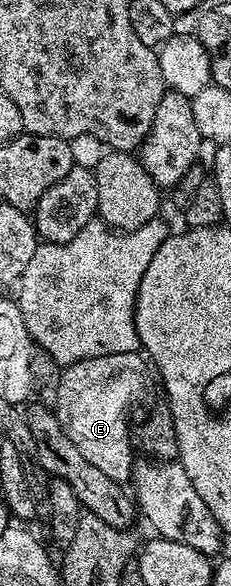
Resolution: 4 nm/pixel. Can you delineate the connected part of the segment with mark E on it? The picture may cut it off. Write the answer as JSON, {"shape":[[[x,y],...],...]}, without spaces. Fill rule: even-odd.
{"shape":[[[139,351],[131,353],[117,353],[116,355],[93,357],[92,359],[77,361],[62,368],[63,376],[61,377],[61,385],[57,393],[57,401],[53,405],[53,413],[58,417],[60,425],[65,429],[65,433],[69,437],[69,441],[73,441],[73,445],[77,445],[77,450],[85,456],[85,461],[90,461],[97,469],[101,469],[101,473],[105,473],[105,477],[110,477],[112,481],[117,481],[124,485],[130,484],[133,479],[133,472],[137,462],[135,451],[131,448],[131,439],[133,443],[133,427],[127,424],[127,410],[134,405],[139,399],[139,394],[147,387],[147,367],[149,371],[149,363]]]}

